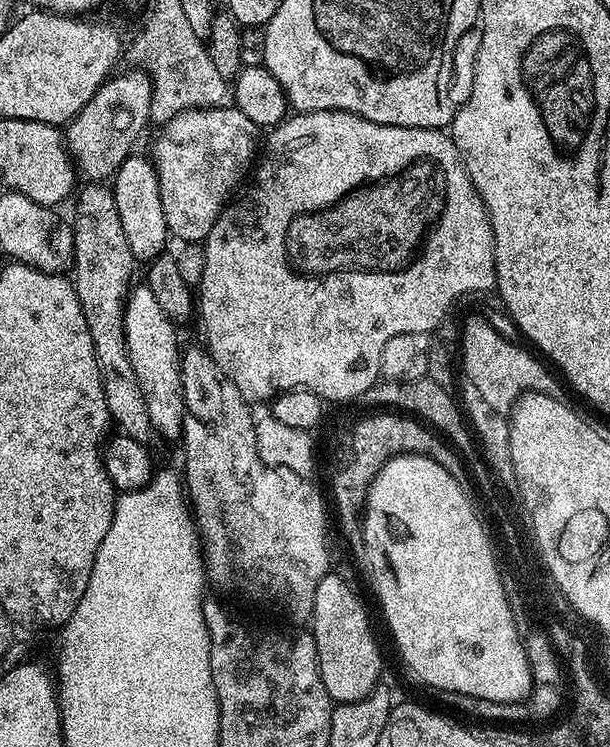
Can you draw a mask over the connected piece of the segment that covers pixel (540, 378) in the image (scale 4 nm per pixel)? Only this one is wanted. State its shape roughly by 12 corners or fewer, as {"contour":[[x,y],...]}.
{"contour":[[488,321],[462,330],[465,381],[504,408],[524,388],[559,399],[561,381]]}

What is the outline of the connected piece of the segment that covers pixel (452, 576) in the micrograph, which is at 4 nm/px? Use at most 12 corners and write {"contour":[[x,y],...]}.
{"contour":[[392,456],[362,513],[408,668],[526,698],[524,653],[465,485]]}

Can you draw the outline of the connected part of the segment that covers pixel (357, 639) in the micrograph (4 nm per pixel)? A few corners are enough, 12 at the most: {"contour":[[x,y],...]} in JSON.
{"contour":[[342,577],[314,590],[310,631],[336,704],[381,683],[368,612]]}

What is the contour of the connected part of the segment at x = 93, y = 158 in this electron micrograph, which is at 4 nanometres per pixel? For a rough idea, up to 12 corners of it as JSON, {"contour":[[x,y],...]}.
{"contour":[[143,70],[105,80],[63,129],[88,182],[111,181],[152,120]]}

